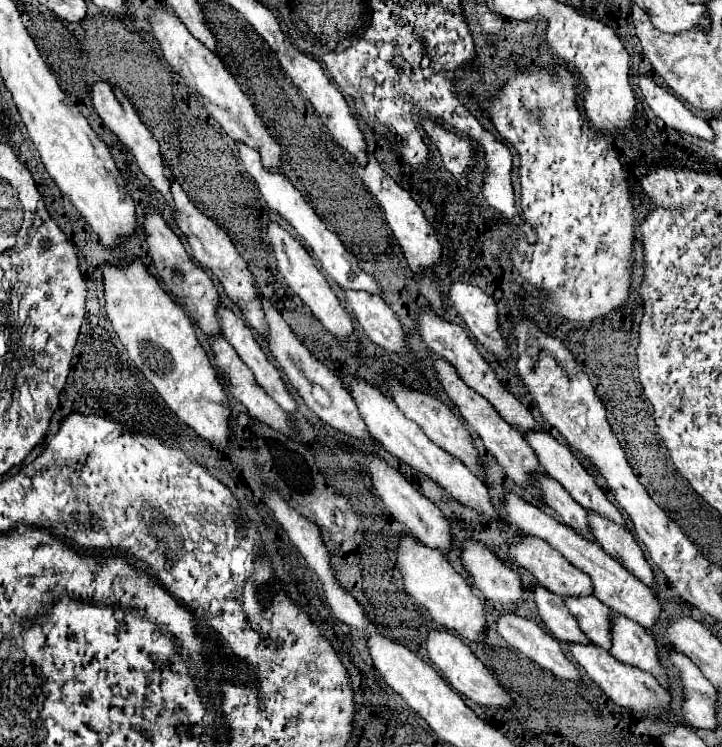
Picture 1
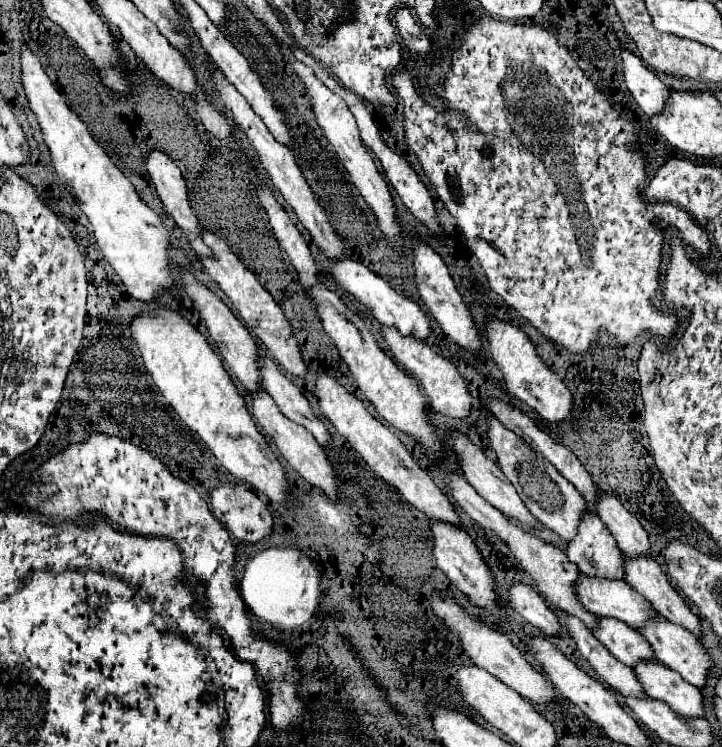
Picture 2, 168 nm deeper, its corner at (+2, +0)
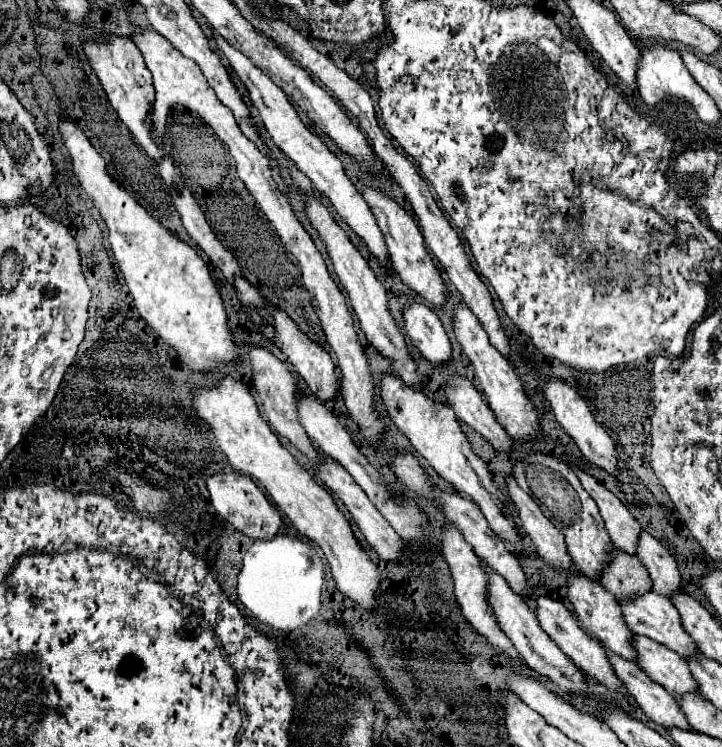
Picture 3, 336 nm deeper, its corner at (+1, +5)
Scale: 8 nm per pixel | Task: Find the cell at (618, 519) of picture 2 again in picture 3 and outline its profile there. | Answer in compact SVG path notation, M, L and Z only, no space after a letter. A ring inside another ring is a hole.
M641 530L639 538L637 538L637 558L647 568L649 576L653 580L655 592L669 596L677 588L681 588L681 576L677 570L677 562L661 546L661 542L645 530Z

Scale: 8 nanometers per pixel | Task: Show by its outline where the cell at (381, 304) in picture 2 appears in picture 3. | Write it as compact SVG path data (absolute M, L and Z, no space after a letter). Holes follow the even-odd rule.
M413 302L403 310L405 334L411 344L435 366L451 358L451 342L441 326L439 316L425 304Z

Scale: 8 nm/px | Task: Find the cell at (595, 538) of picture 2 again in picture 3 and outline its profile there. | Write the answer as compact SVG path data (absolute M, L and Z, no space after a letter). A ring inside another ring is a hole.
M613 546L609 550L609 558L611 560L599 572L599 582L607 592L617 598L633 598L635 594L651 590L651 578L637 556Z

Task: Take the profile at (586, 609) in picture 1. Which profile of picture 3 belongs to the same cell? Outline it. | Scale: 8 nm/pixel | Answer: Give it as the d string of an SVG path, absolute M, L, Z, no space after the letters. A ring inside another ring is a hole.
M633 636L631 646L637 652L637 666L643 668L645 674L653 678L653 682L661 684L667 692L681 696L697 690L697 682L691 678L685 658L681 658L677 652L643 636Z

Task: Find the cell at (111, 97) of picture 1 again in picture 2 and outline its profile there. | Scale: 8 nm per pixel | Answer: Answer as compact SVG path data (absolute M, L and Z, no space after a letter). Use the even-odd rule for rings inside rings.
M152 151L148 155L146 169L156 185L156 191L164 203L166 213L174 217L176 225L184 231L190 243L194 243L192 249L198 253L198 257L212 257L212 251L206 245L202 245L202 225L190 209L186 181L180 169L174 165L174 161L166 153Z

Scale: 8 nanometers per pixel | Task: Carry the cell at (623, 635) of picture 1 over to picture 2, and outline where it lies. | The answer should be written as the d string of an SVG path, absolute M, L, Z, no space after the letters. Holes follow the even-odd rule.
M654 661L638 663L634 673L650 697L666 703L678 715L686 719L706 719L704 695L698 687L686 683L676 671Z

